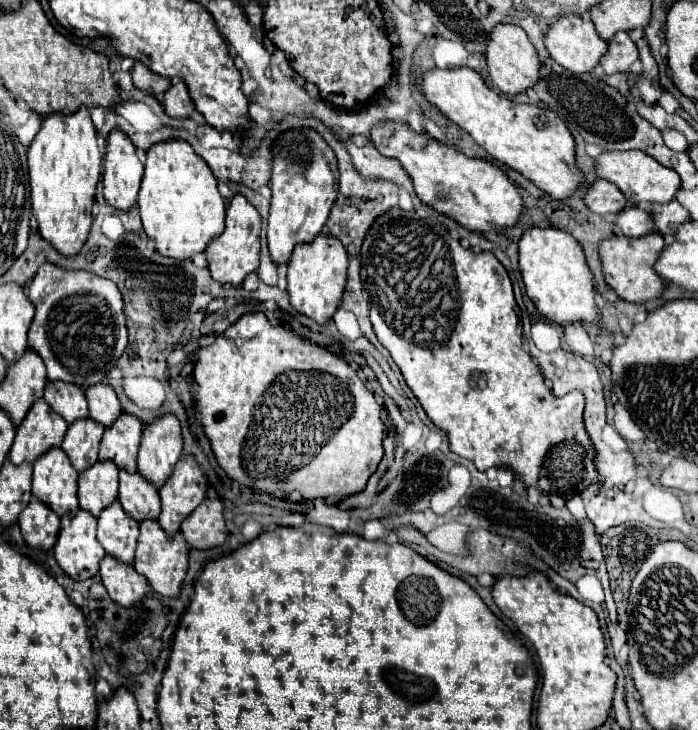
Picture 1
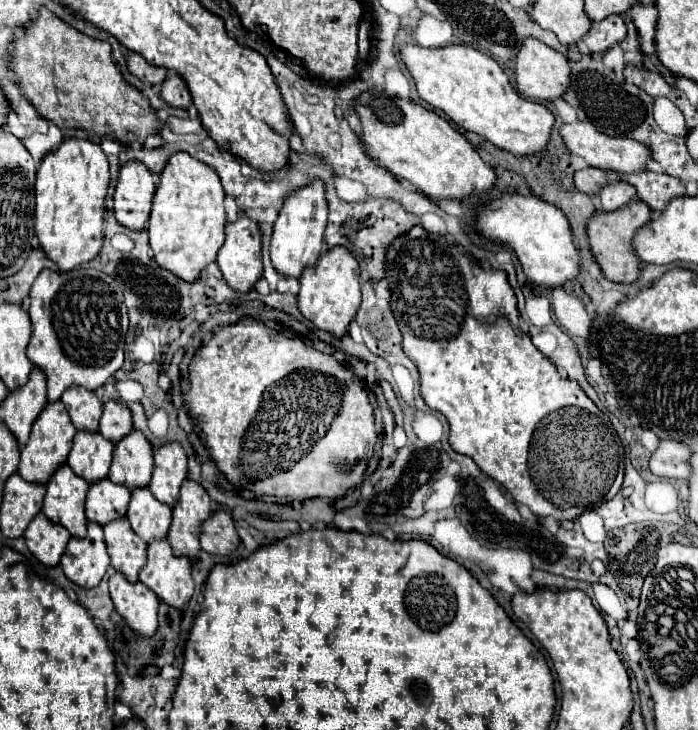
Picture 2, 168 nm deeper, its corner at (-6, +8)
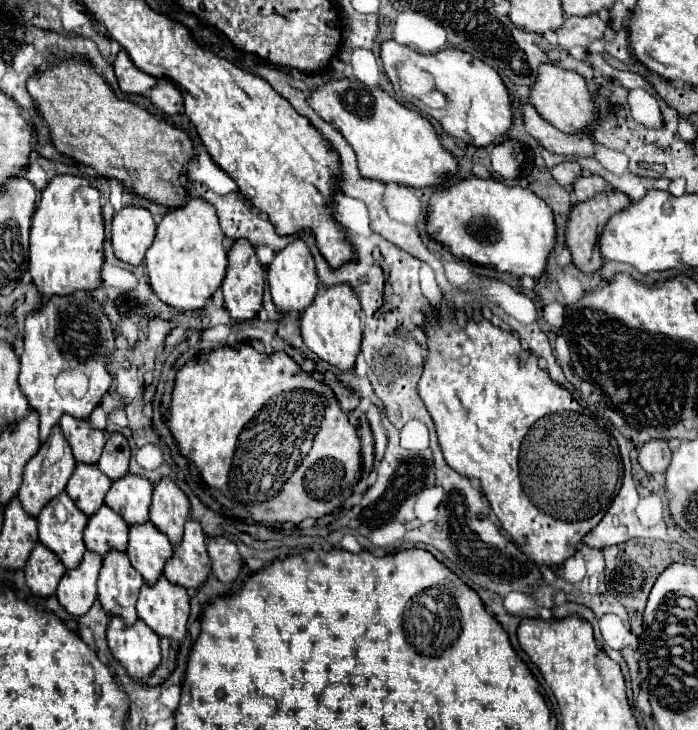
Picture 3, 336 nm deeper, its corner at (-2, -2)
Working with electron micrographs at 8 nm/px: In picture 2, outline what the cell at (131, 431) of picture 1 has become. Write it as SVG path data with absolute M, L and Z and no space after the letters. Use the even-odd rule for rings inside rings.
M133 428L123 436L113 450L113 462L109 468L111 482L123 482L129 490L147 486L153 470L153 446L145 434Z

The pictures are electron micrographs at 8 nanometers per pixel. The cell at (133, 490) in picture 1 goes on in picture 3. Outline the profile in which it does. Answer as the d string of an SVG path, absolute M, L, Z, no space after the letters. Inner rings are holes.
M147 522L129 528L127 556L133 568L143 576L145 584L151 586L163 574L163 566L173 556L173 548L167 536L159 534L159 530L151 522Z

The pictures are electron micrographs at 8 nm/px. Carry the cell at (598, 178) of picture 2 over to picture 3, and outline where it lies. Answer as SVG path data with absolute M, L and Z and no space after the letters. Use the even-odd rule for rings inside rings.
M561 162L561 164L557 164L557 166L553 166L551 168L551 174L553 174L553 178L563 186L563 188L567 188L567 190L571 190L571 184L573 184L573 180L577 178L577 176L581 176L581 166L577 164L577 162Z

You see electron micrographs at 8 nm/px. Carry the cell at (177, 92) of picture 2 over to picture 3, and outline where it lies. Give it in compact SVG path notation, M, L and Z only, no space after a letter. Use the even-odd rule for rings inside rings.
M159 82L151 90L149 100L159 110L163 110L165 114L179 114L183 110L183 96L181 96L181 92L177 90L175 84L169 84L169 82Z

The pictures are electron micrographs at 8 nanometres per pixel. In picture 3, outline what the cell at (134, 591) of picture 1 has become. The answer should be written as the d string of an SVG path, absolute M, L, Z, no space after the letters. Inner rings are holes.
M113 616L107 628L107 642L111 656L139 684L147 684L147 680L161 664L159 636L149 632L141 620L127 628L117 616Z

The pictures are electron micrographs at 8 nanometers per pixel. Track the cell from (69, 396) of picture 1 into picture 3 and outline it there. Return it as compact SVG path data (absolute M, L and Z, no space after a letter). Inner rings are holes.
M73 416L61 418L61 430L77 464L97 464L107 440L105 432L93 430L87 420L75 420Z

